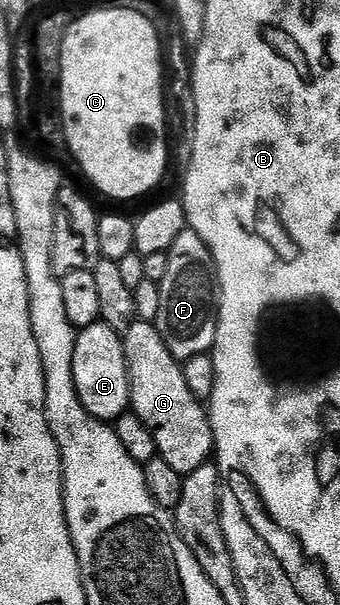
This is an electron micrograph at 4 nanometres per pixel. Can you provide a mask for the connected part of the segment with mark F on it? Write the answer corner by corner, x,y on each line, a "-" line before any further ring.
169,257
169,266
157,293
157,334
173,360
186,363
200,353
208,354
217,330
215,316
215,277
210,266
193,257

